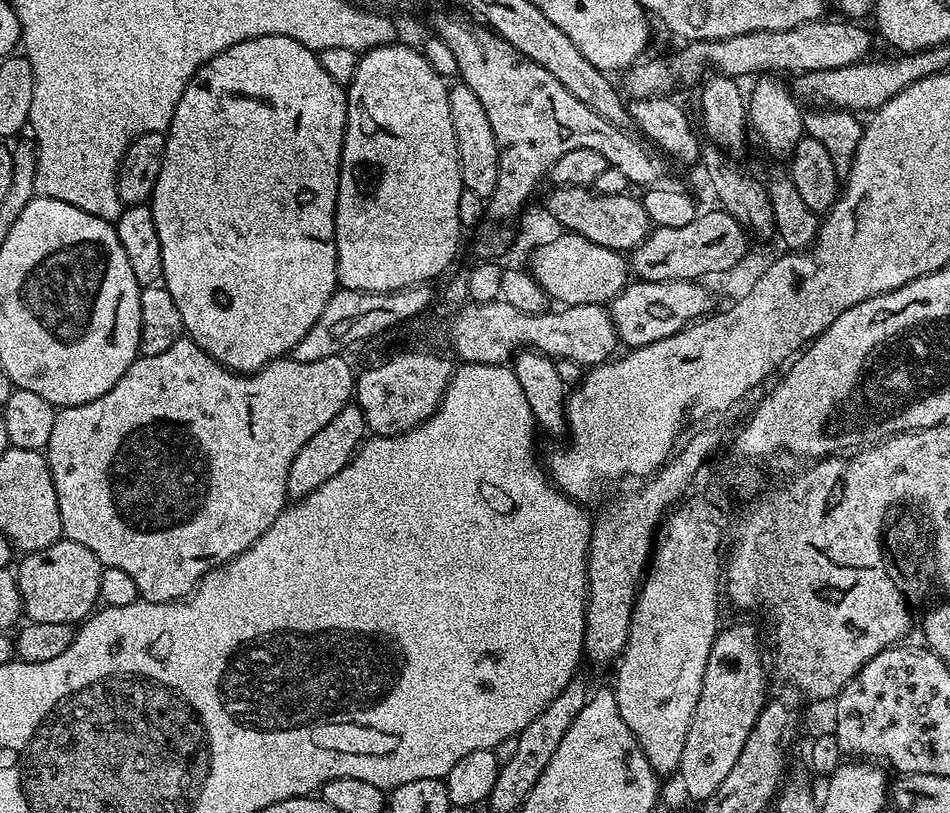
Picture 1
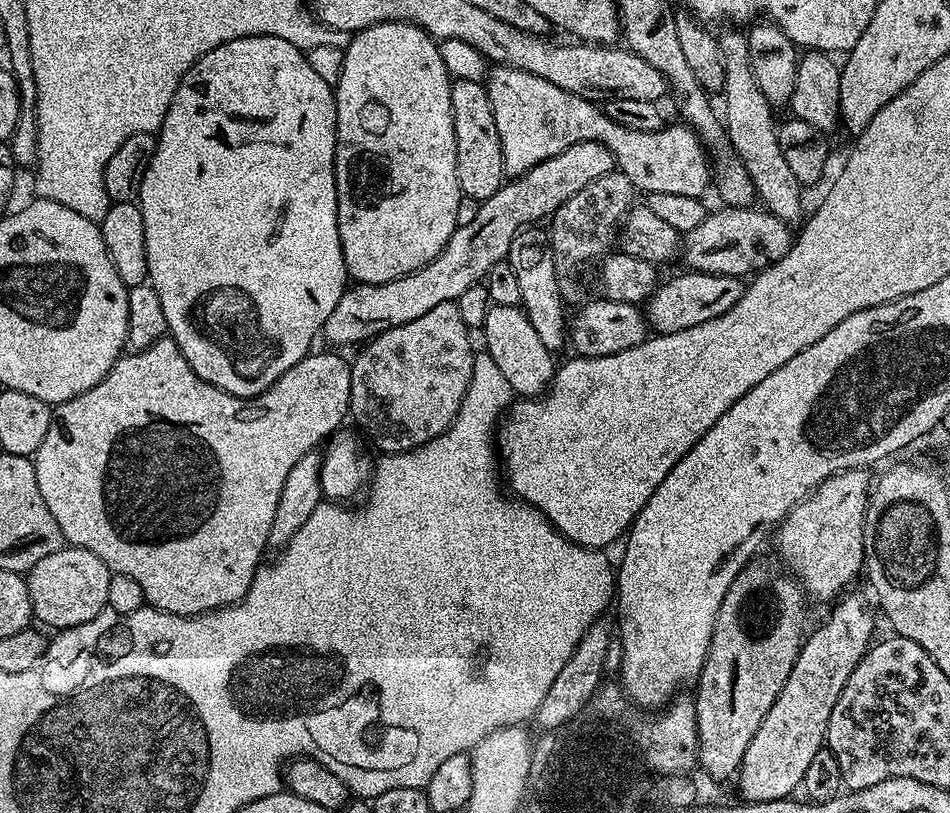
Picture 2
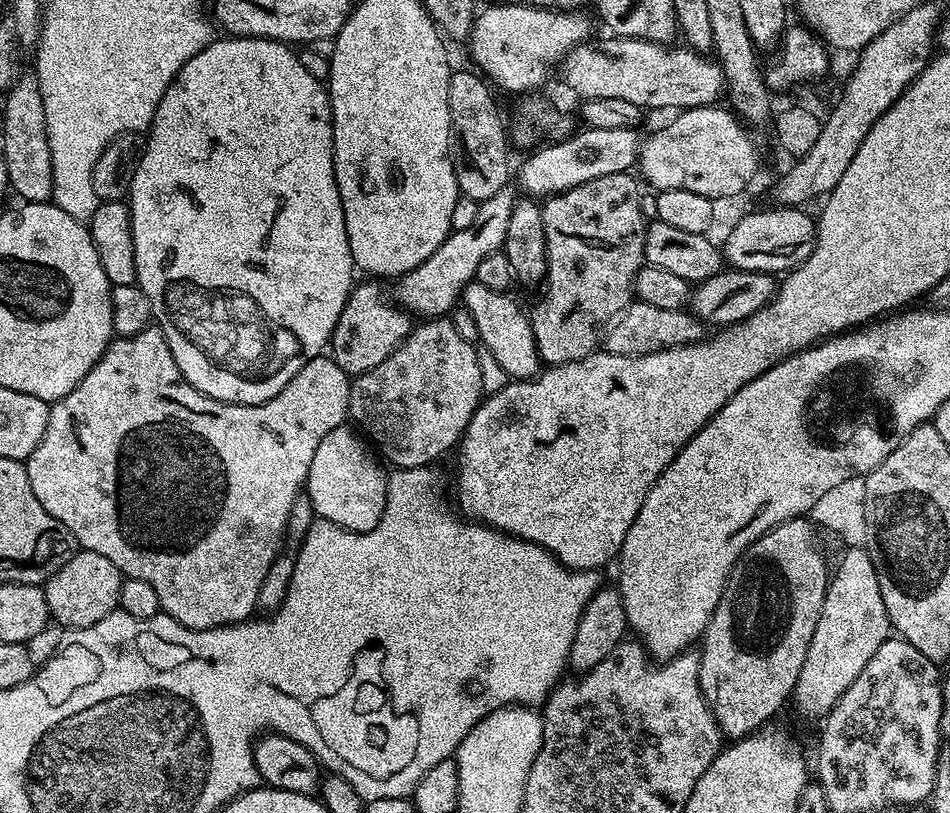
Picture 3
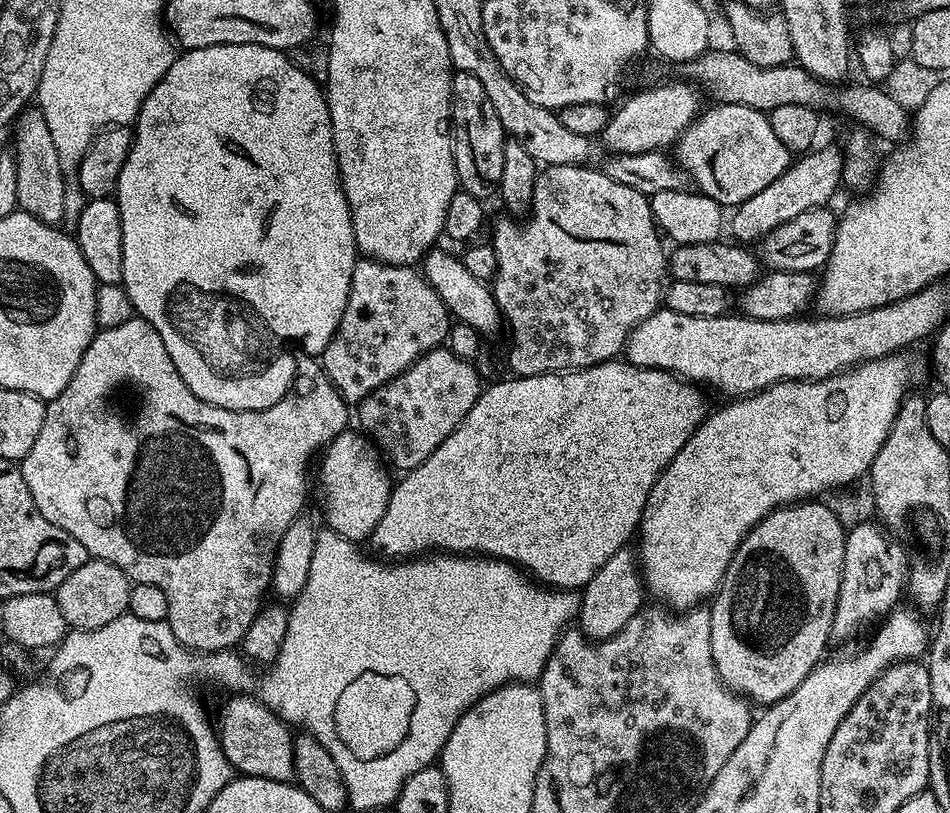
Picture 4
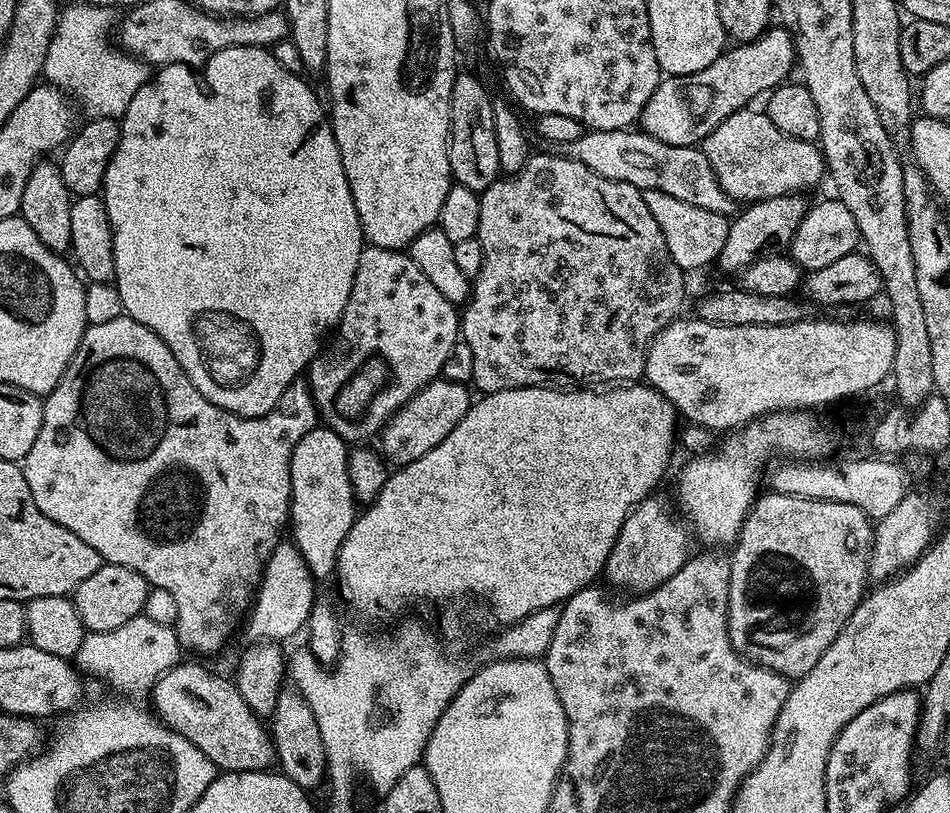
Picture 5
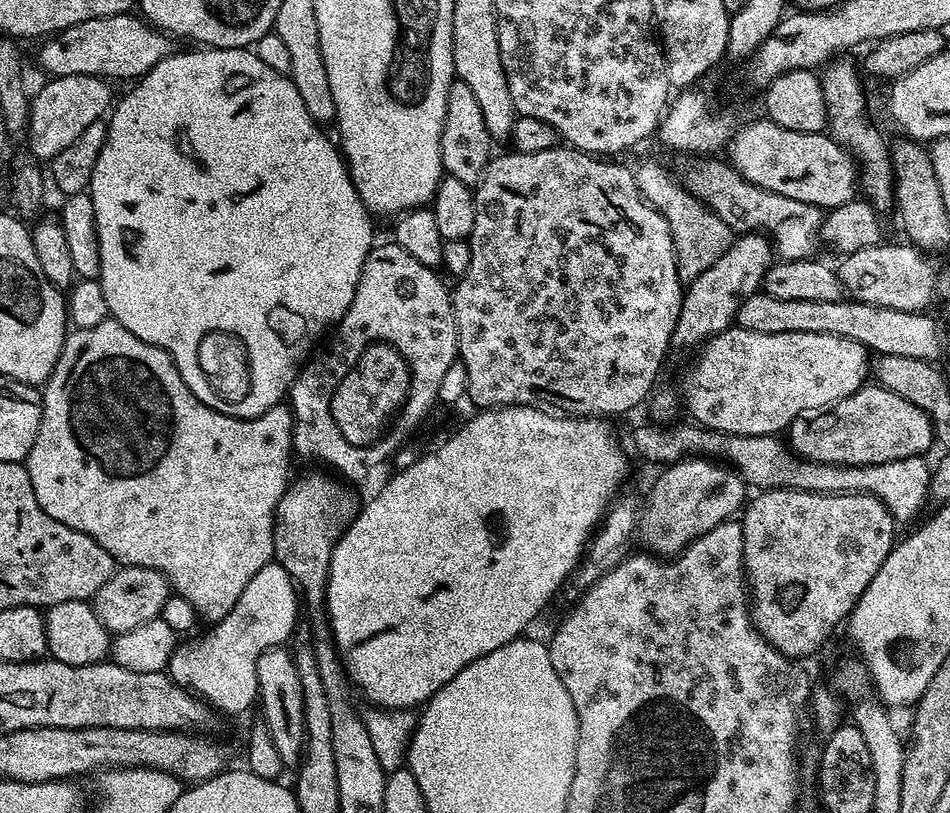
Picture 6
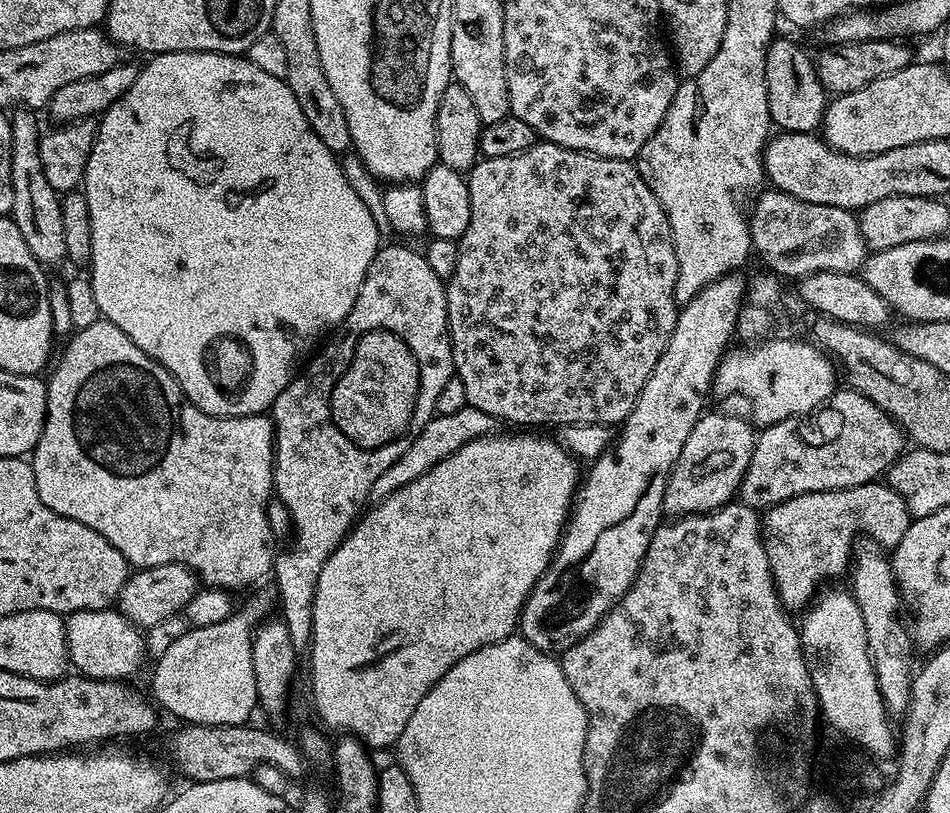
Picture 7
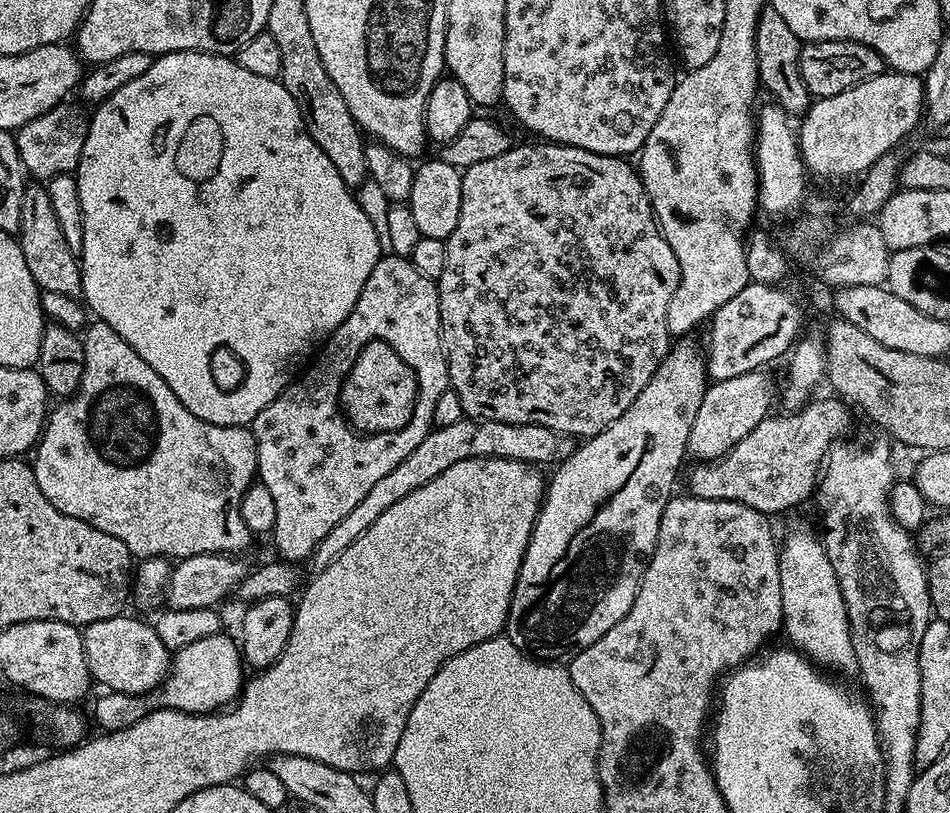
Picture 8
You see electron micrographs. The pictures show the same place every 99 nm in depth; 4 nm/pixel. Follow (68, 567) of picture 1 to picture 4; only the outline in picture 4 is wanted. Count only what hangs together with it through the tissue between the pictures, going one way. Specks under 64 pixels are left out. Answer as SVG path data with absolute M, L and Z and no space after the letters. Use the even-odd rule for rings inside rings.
M90 558L66 582L56 587L55 598L58 602L58 610L62 610L62 618L66 618L69 629L85 632L86 630L98 630L98 626L106 626L106 622L114 622L114 618L125 615L128 610L128 599L132 584L128 575L118 566L114 566L105 560Z

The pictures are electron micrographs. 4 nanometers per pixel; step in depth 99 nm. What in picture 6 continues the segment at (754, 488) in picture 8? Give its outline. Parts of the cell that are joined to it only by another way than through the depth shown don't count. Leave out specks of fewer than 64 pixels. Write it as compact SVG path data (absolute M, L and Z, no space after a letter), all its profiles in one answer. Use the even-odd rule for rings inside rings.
M868 382L854 394L842 397L827 408L815 408L798 414L798 418L794 418L786 429L786 440L792 451L803 460L842 466L874 466L878 462L924 456L927 448L934 444L934 433L932 419L922 410L918 410L914 402L906 402L906 398L894 394L888 388Z

